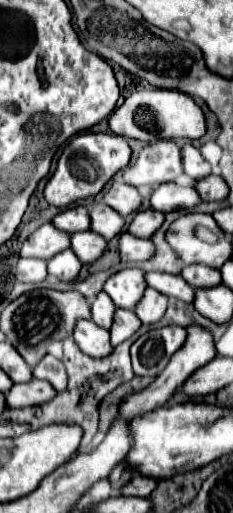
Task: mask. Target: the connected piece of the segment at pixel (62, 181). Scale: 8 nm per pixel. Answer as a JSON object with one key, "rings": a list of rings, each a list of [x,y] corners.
{"rings":[[[79,134],[61,152],[57,160],[57,170],[45,186],[45,200],[57,208],[67,208],[77,200],[91,198],[103,190],[103,186],[123,170],[131,160],[131,148],[125,138],[109,134]]]}

